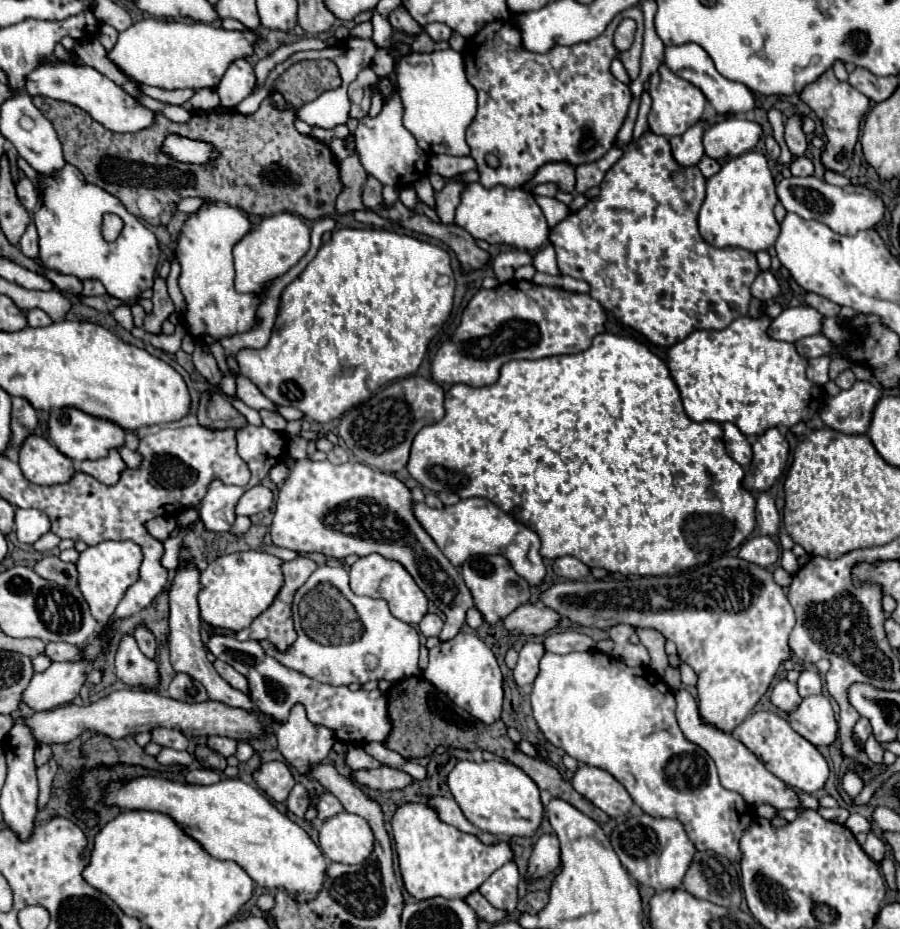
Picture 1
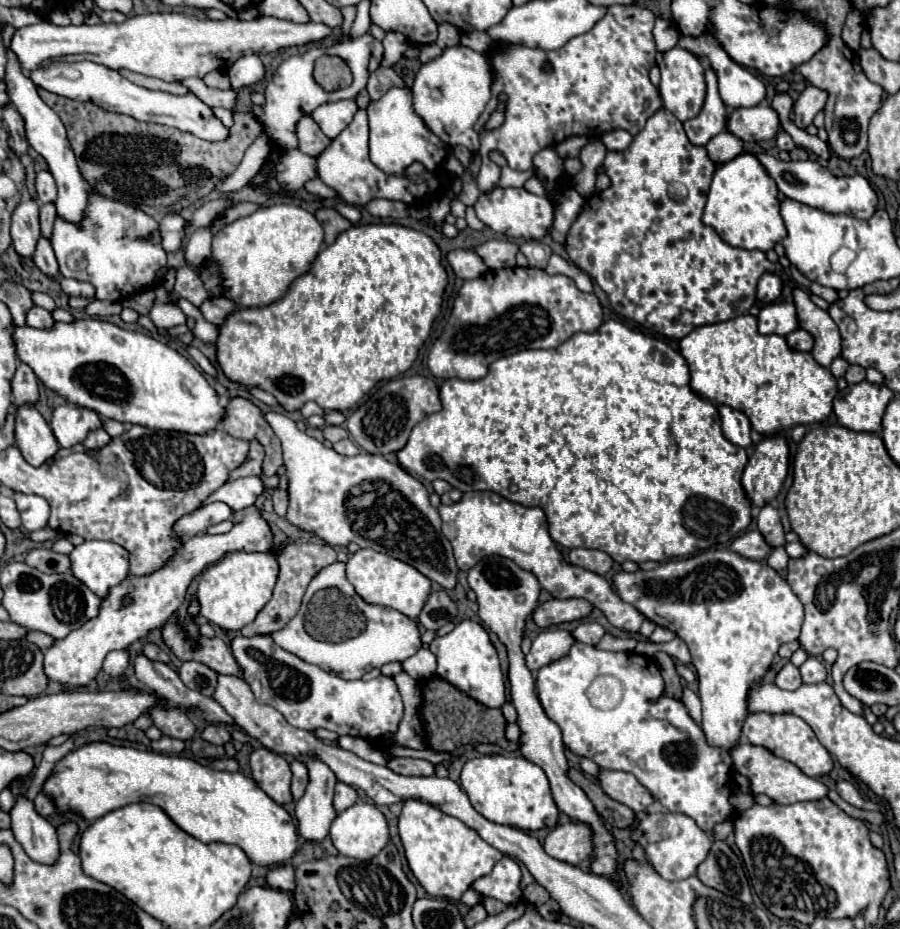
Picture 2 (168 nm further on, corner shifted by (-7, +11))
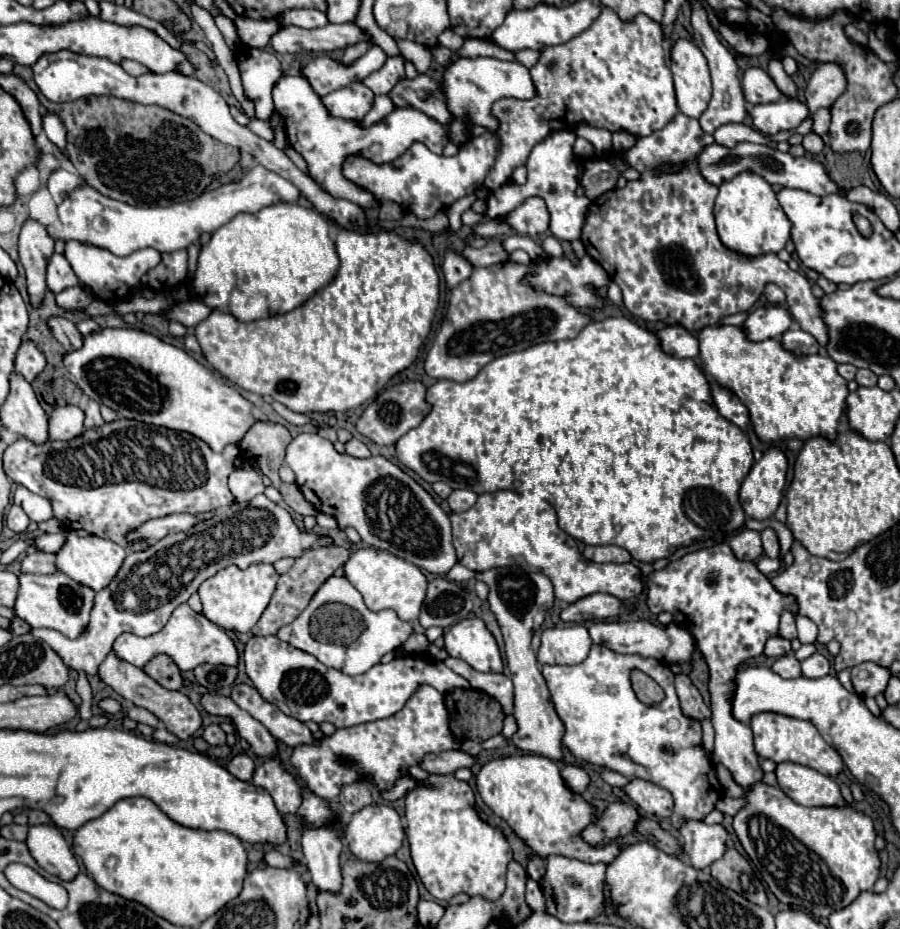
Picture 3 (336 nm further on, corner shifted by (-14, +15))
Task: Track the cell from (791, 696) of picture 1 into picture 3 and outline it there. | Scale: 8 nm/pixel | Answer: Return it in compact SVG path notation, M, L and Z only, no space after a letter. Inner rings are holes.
M785 655L773 663L773 671L783 679L797 679L801 677L801 663L793 655Z

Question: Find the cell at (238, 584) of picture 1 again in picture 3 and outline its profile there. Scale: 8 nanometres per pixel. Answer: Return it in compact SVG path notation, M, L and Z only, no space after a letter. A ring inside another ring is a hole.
M271 563L249 565L245 571L239 569L237 565L227 565L219 573L203 581L199 587L203 615L227 631L249 633L251 627L259 621L259 617L267 609L277 581L279 581L279 573Z

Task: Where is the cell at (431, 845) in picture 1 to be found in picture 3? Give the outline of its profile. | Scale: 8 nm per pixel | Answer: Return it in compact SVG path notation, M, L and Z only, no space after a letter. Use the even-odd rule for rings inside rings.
M431 775L427 783L409 791L404 800L411 857L427 891L445 903L457 893L499 899L505 889L505 869L513 859L513 851L499 829L479 819L473 809L475 797L471 787L453 775Z

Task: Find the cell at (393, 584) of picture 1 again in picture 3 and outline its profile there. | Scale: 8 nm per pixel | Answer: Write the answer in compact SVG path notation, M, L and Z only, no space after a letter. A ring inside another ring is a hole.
M375 547L357 549L345 563L345 577L355 585L355 589L363 595L367 607L371 611L393 609L403 621L415 621L419 617L421 605L427 595L427 577L417 565L403 561L387 551Z

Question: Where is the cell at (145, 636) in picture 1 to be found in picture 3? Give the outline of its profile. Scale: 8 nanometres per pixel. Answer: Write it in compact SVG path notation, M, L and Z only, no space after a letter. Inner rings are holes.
M159 653L155 655L147 665L145 665L145 673L149 677L153 677L159 685L163 685L165 689L181 689L183 685L183 679L181 679L181 671L179 667L175 665L175 661L165 655L165 653Z

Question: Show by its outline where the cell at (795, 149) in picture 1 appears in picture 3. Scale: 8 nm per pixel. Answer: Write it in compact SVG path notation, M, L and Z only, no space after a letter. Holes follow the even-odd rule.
M819 65L805 87L805 103L809 113L813 115L821 107L831 107L831 103L845 91L845 85L847 81L839 65Z

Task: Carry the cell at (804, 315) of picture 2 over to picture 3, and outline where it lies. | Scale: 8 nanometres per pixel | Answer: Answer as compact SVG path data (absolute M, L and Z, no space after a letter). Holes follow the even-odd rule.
M677 113L677 115L673 117L673 121L667 123L663 129L659 129L659 131L647 135L647 137L639 137L637 143L635 143L635 147L631 147L631 151L625 151L621 157L623 157L623 161L627 161L627 165L629 165L631 169L637 169L641 177L635 179L635 181L627 181L627 185L625 185L623 189L613 189L613 191L603 193L601 197L597 197L595 201L591 201L591 205L589 205L587 221L585 221L585 227L583 227L583 233L581 233L581 241L583 241L585 249L587 249L587 255L589 255L591 259L595 259L595 261L609 273L609 277L621 287L623 305L625 305L635 317L641 317L641 319L653 321L653 323L663 323L663 325L667 325L667 327L669 327L669 325L681 325L681 327L687 329L689 333L697 333L697 331L701 331L703 327L717 325L719 319L723 319L723 317L727 317L727 315L741 313L741 311L749 311L749 309L755 305L755 301L761 297L765 285L767 285L767 283L777 283L777 285L785 291L785 295L787 295L787 303L789 303L793 321L795 321L803 331L811 333L811 335L819 341L821 347L827 347L827 325L823 325L823 309L819 309L819 299L811 293L811 285L809 285L809 281L807 281L803 275L799 275L797 271L789 269L789 265L783 263L775 253L765 253L765 255L759 255L759 257L747 257L747 255L741 255L741 253L737 253L737 251L727 249L727 247L719 241L719 235L717 235L717 229L715 229L715 217L713 217L713 201L715 201L715 197L717 197L717 187L711 185L709 181L703 181L703 175L699 173L699 169L695 169L695 157L699 157L699 153L701 153L707 145L711 145L713 141L715 141L713 135L703 133L703 129L699 127L699 121L697 121L697 119L691 119L691 117L683 115L683 113ZM663 165L677 165L679 171L675 171L675 173L665 173L665 171L661 171Z

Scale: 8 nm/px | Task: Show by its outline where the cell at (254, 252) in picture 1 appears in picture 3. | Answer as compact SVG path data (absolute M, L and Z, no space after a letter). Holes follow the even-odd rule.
M277 203L257 213L239 213L227 225L217 229L199 255L195 279L189 285L191 297L205 301L211 309L233 313L239 321L255 321L271 315L287 313L327 285L339 267L335 245L329 237L329 221L297 203Z

